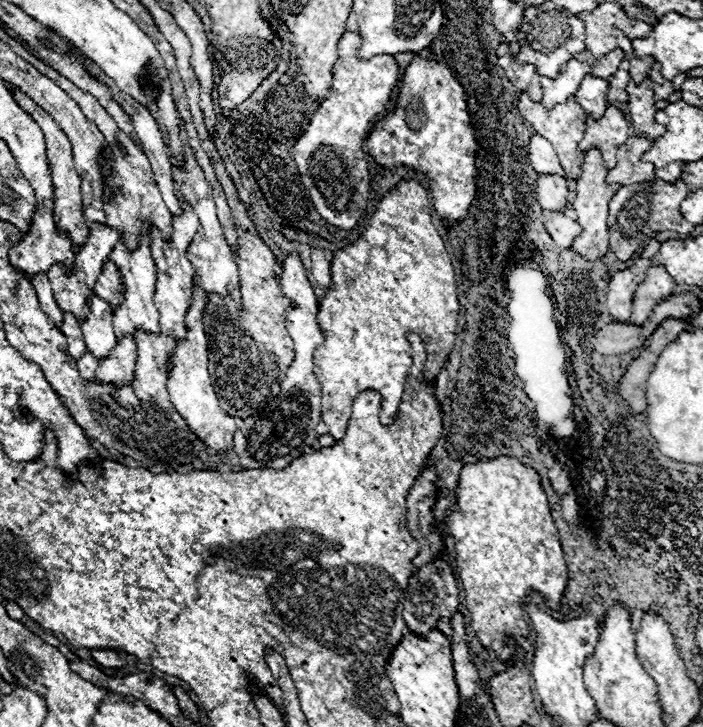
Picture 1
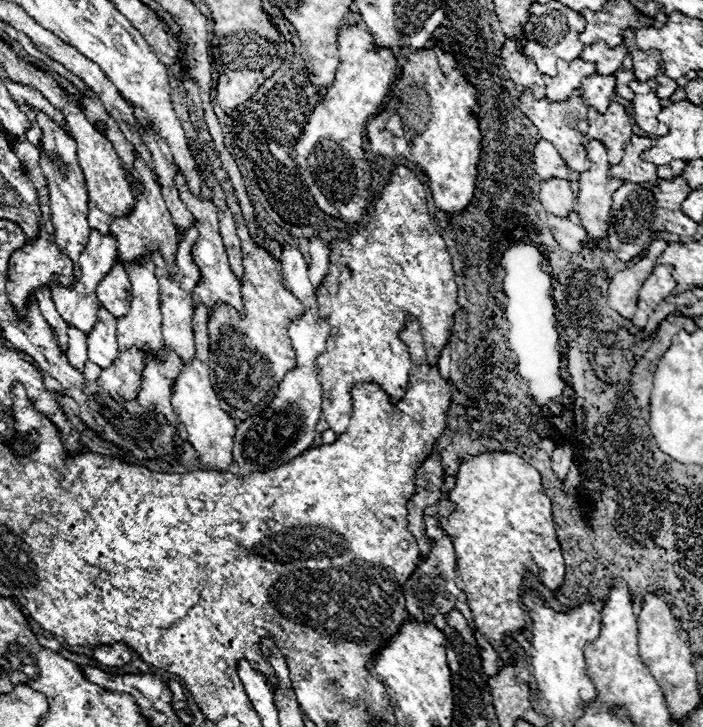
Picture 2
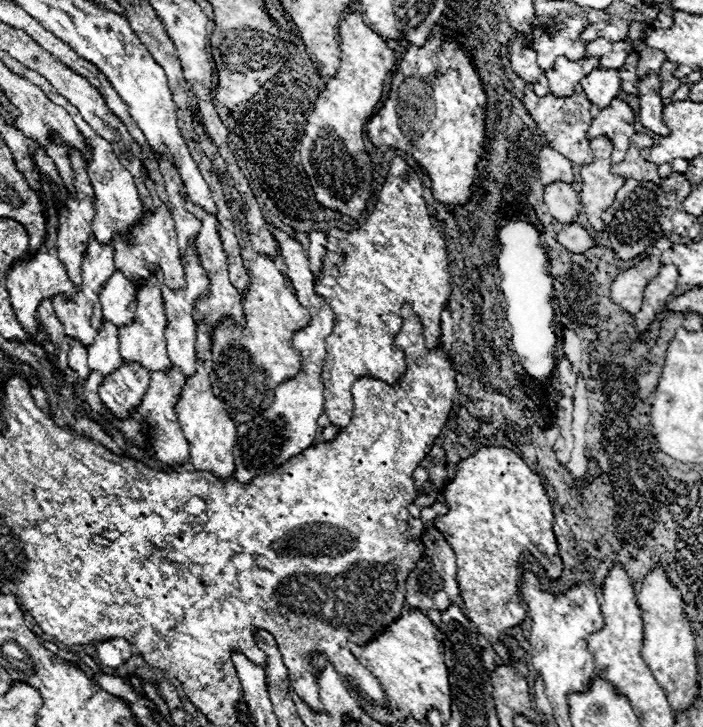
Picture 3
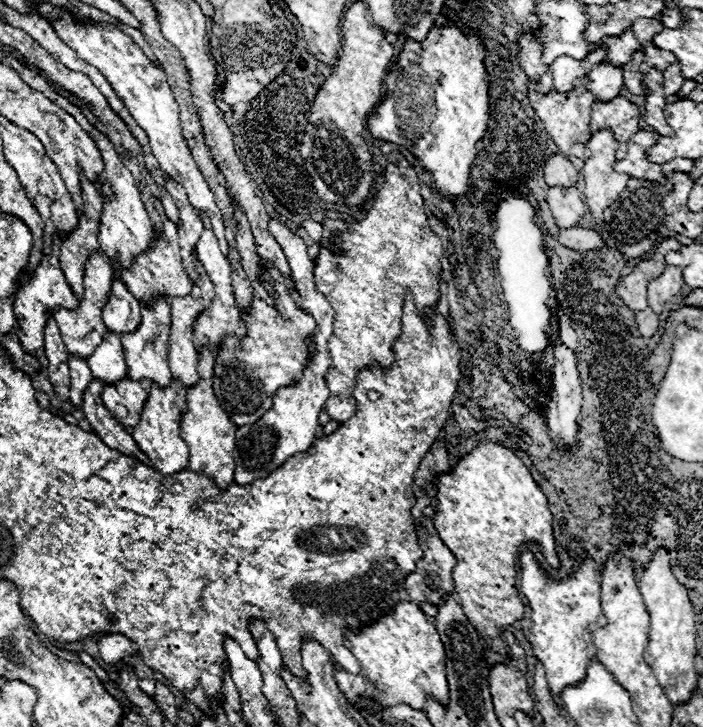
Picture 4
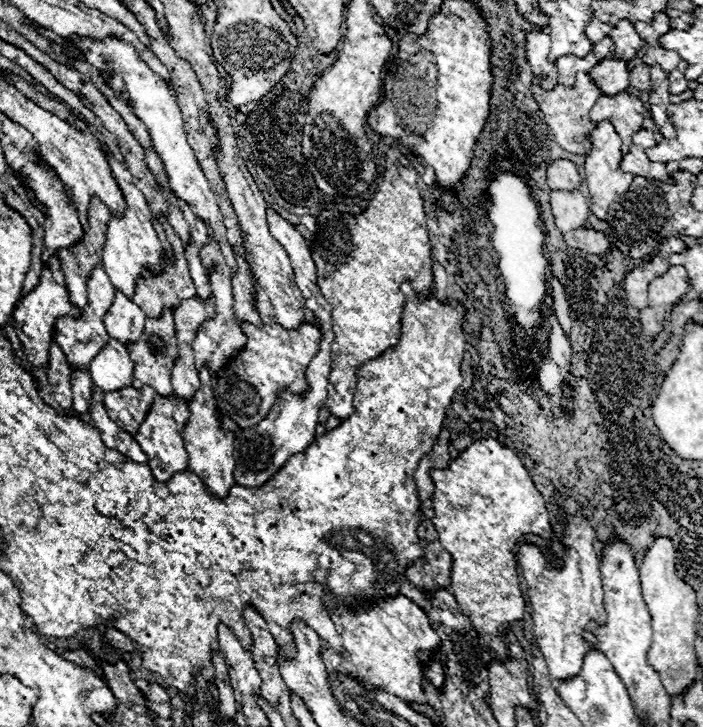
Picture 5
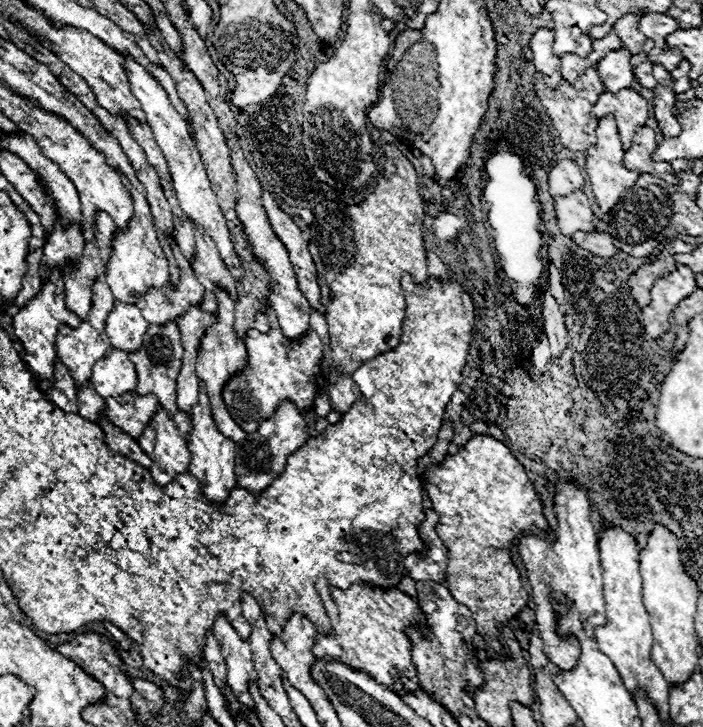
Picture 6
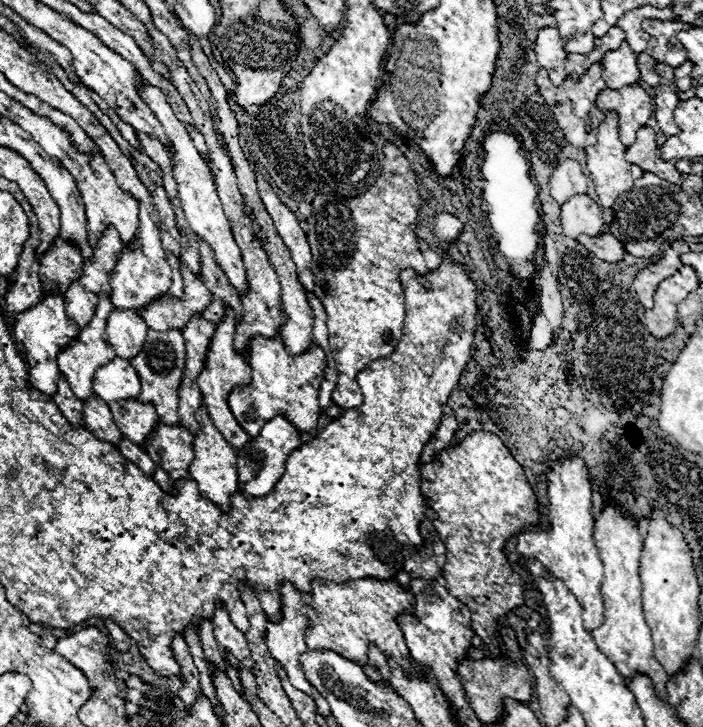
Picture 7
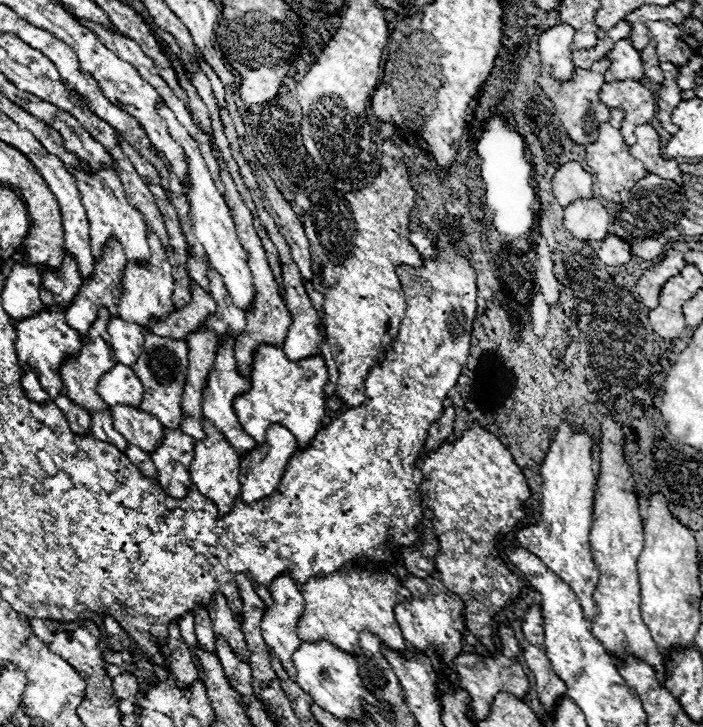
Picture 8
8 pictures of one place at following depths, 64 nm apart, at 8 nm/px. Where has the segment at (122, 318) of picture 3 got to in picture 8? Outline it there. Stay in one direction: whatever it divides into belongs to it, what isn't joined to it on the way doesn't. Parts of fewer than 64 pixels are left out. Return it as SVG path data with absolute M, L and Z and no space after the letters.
M110 318L108 334L112 350L116 354L116 362L132 366L142 354L142 344L146 336L144 328L134 322L124 322L122 318Z

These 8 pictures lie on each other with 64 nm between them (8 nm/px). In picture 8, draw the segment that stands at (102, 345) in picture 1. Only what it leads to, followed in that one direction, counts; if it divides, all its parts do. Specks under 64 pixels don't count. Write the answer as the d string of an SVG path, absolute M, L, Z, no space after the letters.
M116 362L116 366L108 372L104 372L104 376L100 378L98 394L108 406L128 404L128 406L138 408L144 388L142 388L142 382L138 380L136 372L130 366Z

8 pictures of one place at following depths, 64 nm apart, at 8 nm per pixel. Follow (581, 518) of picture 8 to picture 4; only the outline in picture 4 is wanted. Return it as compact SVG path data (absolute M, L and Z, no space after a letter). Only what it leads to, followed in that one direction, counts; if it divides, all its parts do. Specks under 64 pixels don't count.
M522 552L520 592L530 608L532 634L528 636L528 642L532 644L534 658L544 664L552 700L558 708L564 708L560 700L562 690L566 686L580 684L586 678L590 660L596 658L596 648L592 646L592 640L584 640L584 636L606 626L606 616L602 614L600 606L600 580L594 570L594 562L582 560L580 568L572 576L554 582L544 574L544 570L540 570L532 552Z

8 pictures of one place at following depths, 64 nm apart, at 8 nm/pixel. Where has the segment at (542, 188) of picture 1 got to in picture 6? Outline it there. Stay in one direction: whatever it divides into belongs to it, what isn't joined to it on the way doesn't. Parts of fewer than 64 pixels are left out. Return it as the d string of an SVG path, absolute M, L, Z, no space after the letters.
M582 190L554 198L556 222L564 236L572 236L578 230L594 232L594 210Z

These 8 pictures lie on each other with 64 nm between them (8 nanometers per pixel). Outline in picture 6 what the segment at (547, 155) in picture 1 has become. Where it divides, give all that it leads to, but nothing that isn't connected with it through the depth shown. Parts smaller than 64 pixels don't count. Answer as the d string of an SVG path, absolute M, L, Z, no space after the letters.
M560 160L548 174L548 186L552 196L570 194L572 190L580 190L584 186L584 176L576 162Z

